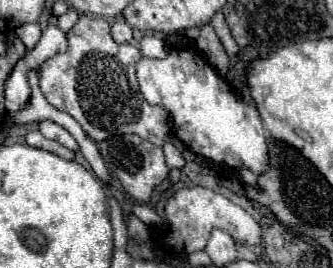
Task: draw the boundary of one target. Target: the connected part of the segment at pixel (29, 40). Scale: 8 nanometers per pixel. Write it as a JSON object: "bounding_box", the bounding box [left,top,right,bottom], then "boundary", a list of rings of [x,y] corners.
{"bounding_box":[17,23,41,49],"boundary":[[[25,23],[17,29],[17,35],[19,39],[25,43],[27,49],[33,49],[41,37],[41,29],[39,29],[39,23]]]}

